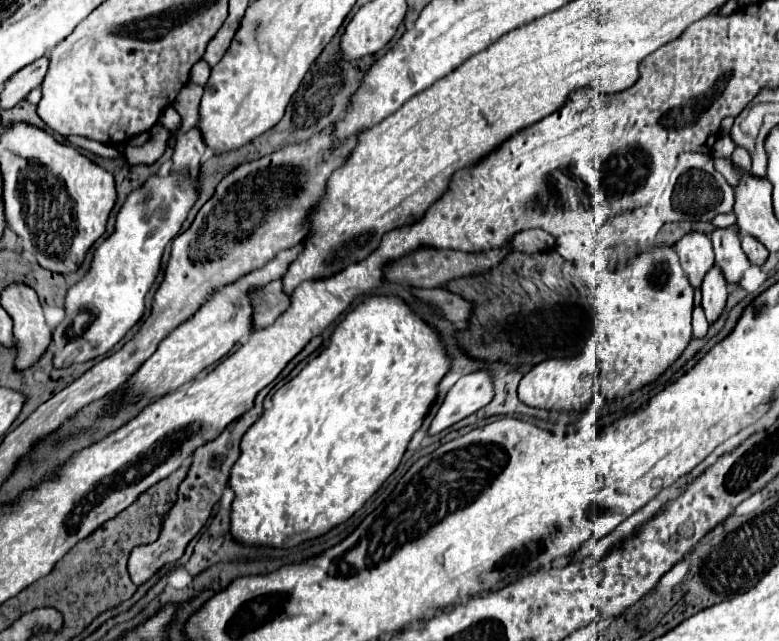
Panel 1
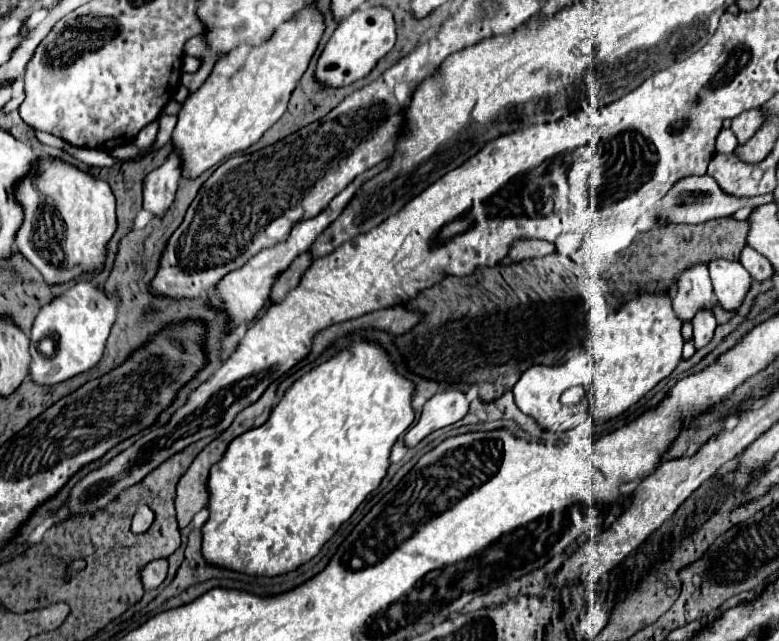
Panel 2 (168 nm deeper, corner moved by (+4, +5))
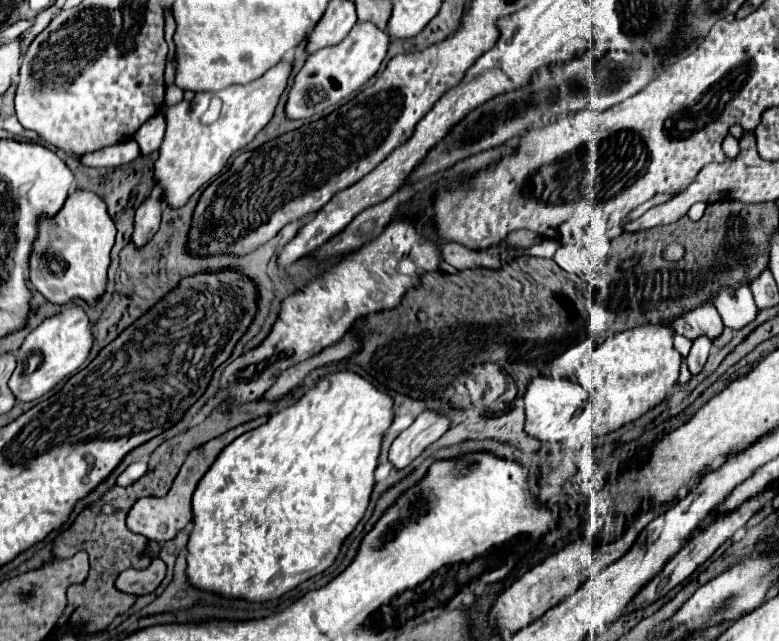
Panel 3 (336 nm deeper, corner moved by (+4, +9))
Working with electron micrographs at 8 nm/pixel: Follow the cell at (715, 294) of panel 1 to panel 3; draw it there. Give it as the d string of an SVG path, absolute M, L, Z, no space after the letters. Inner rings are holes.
M699 336L693 346L691 346L691 352L687 356L687 366L691 370L691 374L697 374L701 372L707 356L709 356L709 350L711 350L711 340L709 336Z

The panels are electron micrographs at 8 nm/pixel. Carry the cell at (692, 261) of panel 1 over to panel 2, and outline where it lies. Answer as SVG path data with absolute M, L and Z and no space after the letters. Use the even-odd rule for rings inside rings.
M705 266L689 268L689 272L681 274L677 282L677 294L673 298L673 310L681 324L691 322L699 310L713 312L713 288L709 280L709 272Z

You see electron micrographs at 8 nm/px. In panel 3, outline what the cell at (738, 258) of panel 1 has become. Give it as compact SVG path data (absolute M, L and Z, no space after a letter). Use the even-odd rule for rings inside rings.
M739 284L735 290L725 288L725 292L717 292L717 300L713 302L723 318L723 324L733 330L747 326L757 314L757 306L749 292L749 284Z

